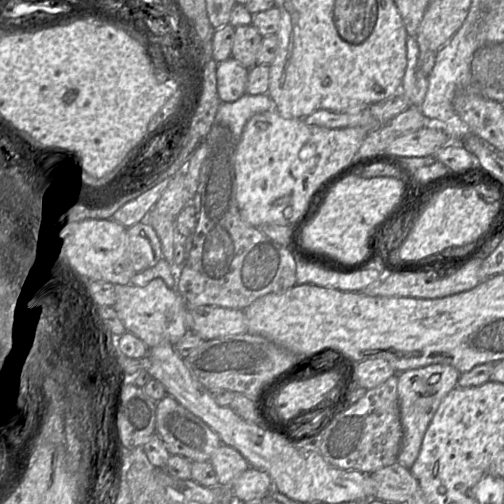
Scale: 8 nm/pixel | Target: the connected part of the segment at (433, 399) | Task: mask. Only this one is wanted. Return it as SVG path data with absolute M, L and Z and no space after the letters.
M430 364L398 375L398 398L402 423L402 443L397 462L410 469L417 459L424 434L443 398L458 384L460 372L449 364Z

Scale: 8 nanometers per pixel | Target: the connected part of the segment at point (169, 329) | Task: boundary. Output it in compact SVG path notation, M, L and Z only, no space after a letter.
M156 279L144 287L130 285L115 286L116 303L114 309L127 332L153 348L161 343L175 345L188 333L187 305L176 290L169 289L161 279Z

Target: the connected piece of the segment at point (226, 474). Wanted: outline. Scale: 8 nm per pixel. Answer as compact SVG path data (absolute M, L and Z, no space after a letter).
M223 444L214 452L209 462L216 472L218 485L222 487L230 487L239 475L250 468L239 451Z

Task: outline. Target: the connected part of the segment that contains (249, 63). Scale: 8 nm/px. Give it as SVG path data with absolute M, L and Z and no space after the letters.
M251 23L236 27L231 57L246 69L251 69L256 65L262 39L263 37Z

